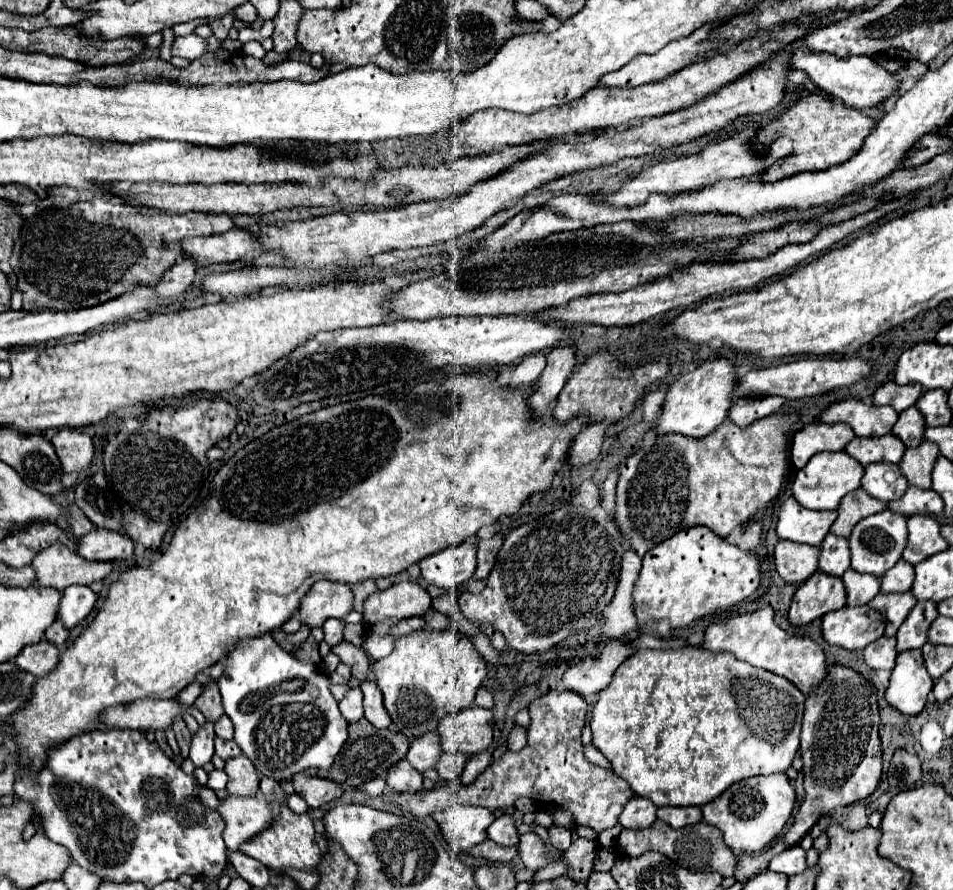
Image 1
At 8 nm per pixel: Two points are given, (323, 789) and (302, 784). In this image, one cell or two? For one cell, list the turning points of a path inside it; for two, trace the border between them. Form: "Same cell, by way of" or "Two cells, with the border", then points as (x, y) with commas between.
Same cell, by way of (313, 787)

